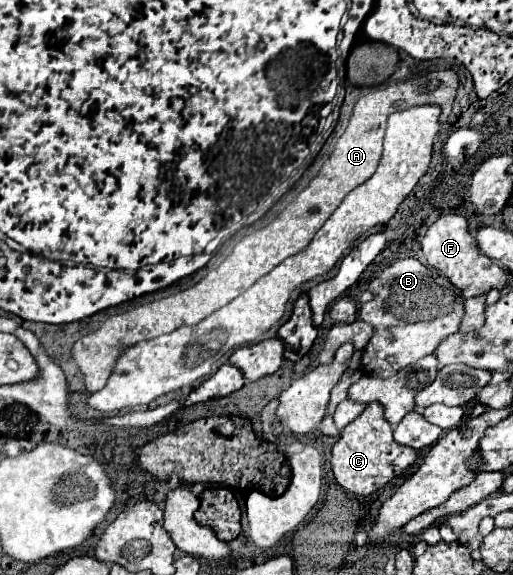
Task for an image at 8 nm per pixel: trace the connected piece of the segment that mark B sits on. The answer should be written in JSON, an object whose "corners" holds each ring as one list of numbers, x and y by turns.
{"corners":[[400,259,392,263,372,279,368,291,374,295,374,299,360,305,358,319,374,327,374,335,362,353,362,371,370,377,392,377,406,365,412,365,418,359,434,353,442,339,458,331,460,319,464,315,464,297,460,295,460,291,456,291,456,287,452,287,452,283,444,279,444,275,424,267,418,259]]}

